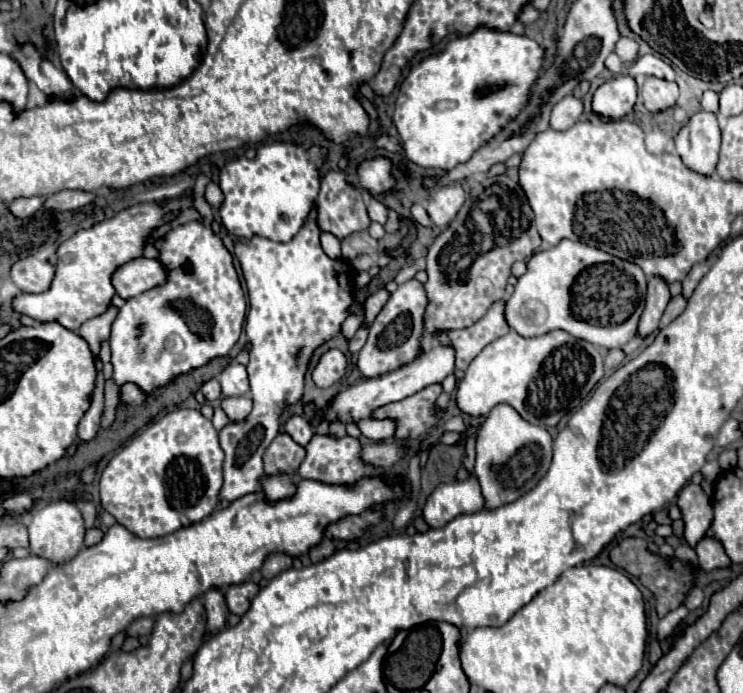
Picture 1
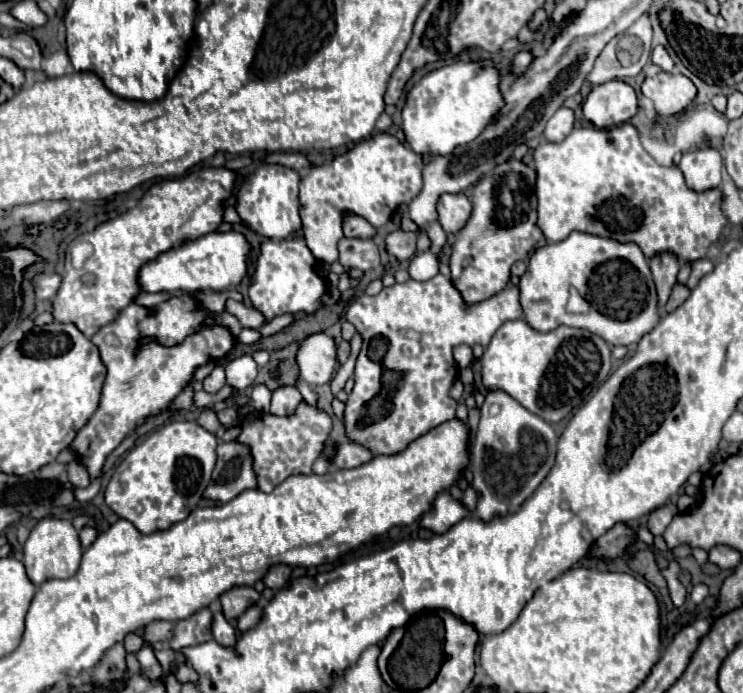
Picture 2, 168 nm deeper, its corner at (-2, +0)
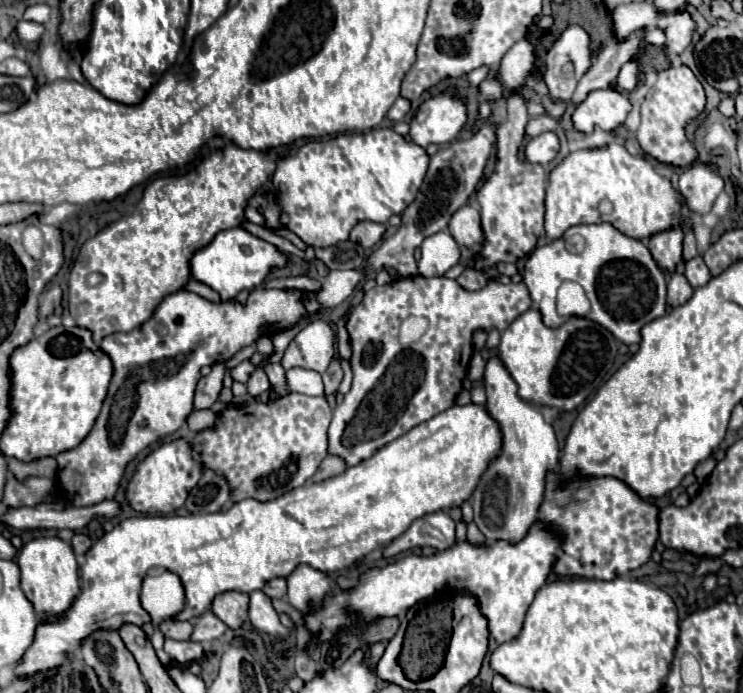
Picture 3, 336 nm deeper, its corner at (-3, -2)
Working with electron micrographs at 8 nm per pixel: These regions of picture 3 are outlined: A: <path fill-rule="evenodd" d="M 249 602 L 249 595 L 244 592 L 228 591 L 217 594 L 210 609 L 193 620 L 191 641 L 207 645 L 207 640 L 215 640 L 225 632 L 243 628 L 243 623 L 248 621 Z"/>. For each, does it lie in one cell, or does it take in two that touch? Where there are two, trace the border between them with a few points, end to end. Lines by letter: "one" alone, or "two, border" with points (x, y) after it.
A: two, border (209, 609), (220, 619), (229, 630)

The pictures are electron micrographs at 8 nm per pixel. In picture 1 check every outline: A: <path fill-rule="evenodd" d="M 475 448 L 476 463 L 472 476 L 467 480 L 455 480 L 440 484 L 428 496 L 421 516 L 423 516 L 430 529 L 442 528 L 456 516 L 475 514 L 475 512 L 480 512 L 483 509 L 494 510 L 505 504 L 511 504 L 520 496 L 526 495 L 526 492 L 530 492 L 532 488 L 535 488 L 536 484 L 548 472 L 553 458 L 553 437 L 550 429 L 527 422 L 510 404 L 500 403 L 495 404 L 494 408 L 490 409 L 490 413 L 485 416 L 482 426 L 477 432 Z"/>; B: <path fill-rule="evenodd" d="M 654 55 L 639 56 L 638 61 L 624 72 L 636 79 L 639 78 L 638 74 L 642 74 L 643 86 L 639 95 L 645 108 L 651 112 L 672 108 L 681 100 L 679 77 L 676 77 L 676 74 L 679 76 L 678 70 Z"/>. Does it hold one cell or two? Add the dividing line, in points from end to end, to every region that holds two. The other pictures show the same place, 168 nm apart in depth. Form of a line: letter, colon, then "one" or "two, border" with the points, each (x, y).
A: two, border (472, 474), (478, 484), (484, 508)
B: two, border (644, 77), (652, 75), (663, 79), (677, 80)

